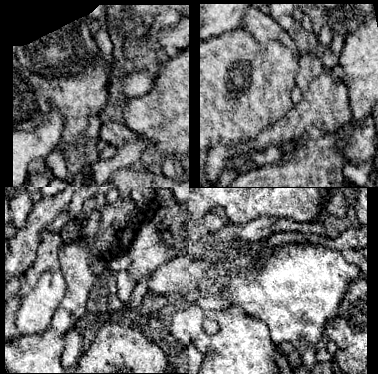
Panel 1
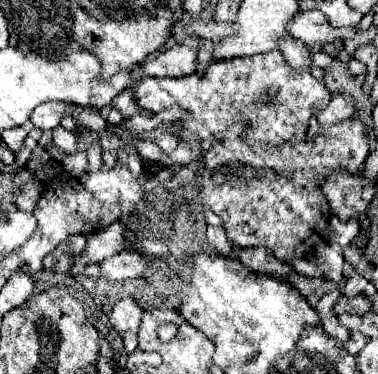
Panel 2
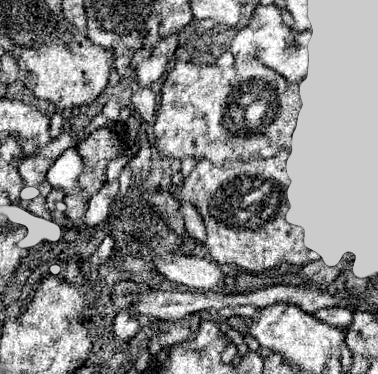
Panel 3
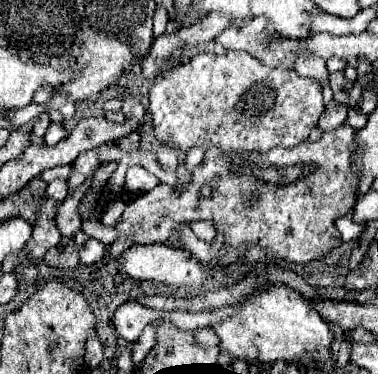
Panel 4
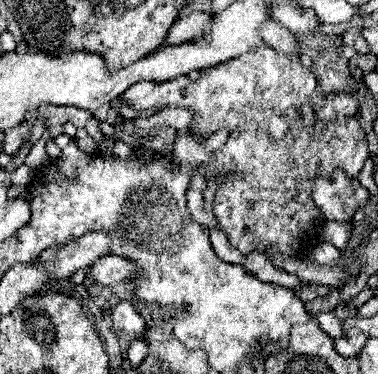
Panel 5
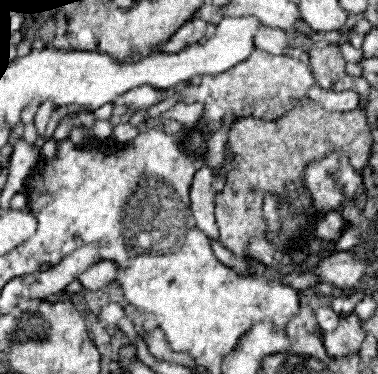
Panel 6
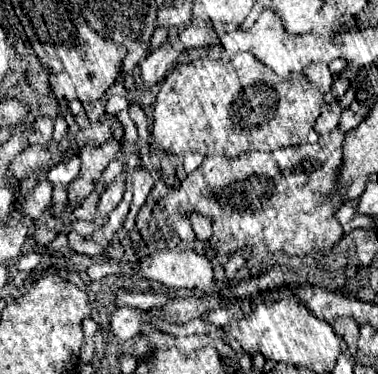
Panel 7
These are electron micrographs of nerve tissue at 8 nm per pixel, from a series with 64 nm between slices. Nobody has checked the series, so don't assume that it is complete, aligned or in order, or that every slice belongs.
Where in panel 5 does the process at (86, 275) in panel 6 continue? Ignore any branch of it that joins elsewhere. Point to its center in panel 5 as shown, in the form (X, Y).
(113, 270)

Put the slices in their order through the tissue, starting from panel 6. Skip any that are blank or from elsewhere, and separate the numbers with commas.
6, 5, 2, 1, 4, 7, 3

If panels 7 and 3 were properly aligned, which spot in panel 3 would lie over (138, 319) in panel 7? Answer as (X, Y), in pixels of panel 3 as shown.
(144, 314)

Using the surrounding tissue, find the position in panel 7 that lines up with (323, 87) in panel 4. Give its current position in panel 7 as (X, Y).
(323, 89)

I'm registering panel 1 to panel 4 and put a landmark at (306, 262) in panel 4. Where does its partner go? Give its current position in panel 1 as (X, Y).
(314, 215)

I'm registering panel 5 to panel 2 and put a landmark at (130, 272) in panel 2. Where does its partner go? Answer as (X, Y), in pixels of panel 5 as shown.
(133, 273)

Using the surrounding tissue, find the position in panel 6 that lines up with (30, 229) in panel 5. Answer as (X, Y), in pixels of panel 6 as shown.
(34, 242)

